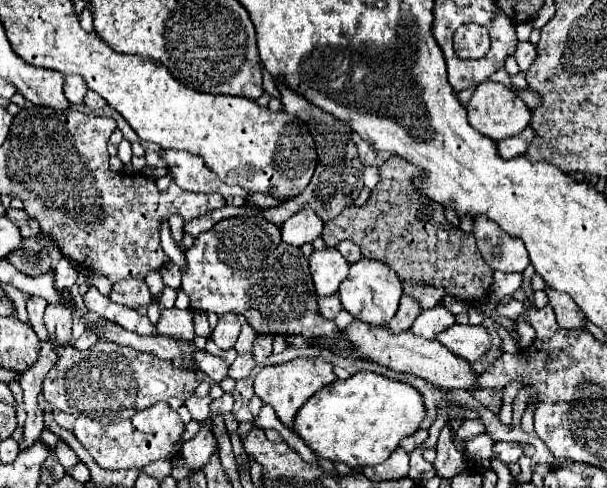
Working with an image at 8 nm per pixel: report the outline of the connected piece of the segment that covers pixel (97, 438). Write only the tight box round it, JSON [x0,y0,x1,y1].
[74,402,184,470]

